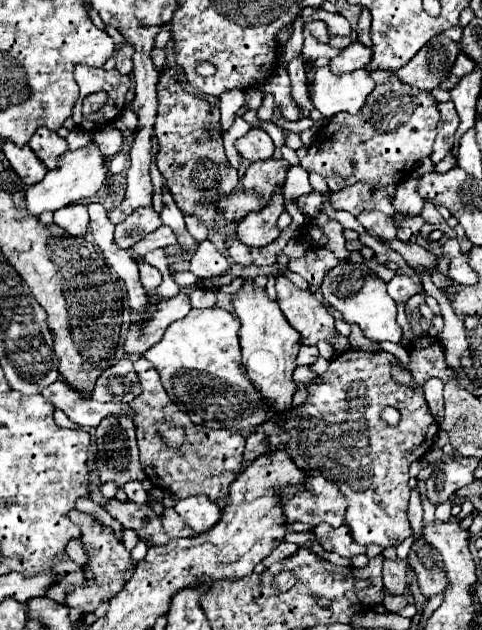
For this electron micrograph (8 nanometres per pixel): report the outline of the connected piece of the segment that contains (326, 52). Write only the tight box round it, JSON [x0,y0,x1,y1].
[303,34,337,64]

